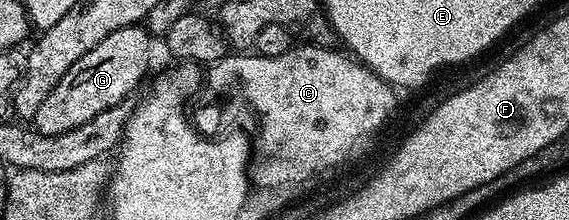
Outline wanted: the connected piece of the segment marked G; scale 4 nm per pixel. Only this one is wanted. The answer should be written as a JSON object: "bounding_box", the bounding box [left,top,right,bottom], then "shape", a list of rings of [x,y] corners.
{"bounding_box":[32,27,150,136],"shape":[[[145,27],[118,29],[94,49],[89,50],[56,84],[56,88],[44,99],[32,124],[35,129],[49,136],[64,134],[83,125],[100,111],[123,103],[134,87],[146,76],[150,68],[150,40]]]}

